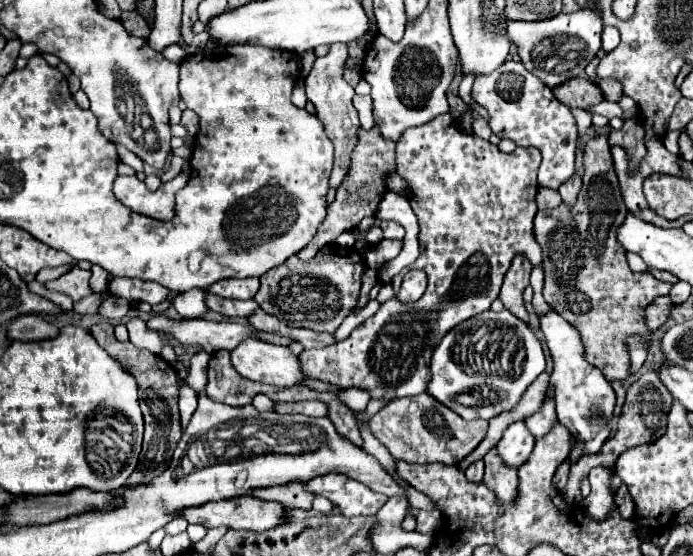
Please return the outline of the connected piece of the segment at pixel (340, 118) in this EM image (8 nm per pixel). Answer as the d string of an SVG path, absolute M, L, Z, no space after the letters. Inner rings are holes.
M332 44L328 56L318 58L314 68L306 76L306 98L316 106L316 116L324 124L324 130L334 144L334 168L330 174L330 188L338 188L340 182L346 178L350 170L350 154L356 148L356 138L358 138L358 128L360 128L358 112L352 106L354 88L342 78L346 58L348 58L348 46Z

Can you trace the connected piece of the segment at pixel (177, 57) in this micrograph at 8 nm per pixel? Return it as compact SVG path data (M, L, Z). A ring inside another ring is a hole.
M173 44L172 46L165 48L161 53L167 60L175 63L180 63L186 57L186 53L183 48L177 44Z

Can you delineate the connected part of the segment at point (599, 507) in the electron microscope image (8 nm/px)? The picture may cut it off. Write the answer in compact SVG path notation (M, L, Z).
M592 468L592 470L590 470L588 480L590 480L591 491L590 494L582 500L581 506L584 508L584 511L586 506L587 514L590 514L590 516L596 518L596 520L604 520L610 512L617 508L614 502L614 494L610 492L610 478L612 478L612 474L614 474L612 468Z

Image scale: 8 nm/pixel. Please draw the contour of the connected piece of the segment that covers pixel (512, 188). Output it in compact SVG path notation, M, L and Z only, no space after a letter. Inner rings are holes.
M442 114L434 120L430 120L428 124L424 126L418 126L418 128L410 128L402 134L402 140L396 144L396 172L410 184L412 188L412 194L410 194L410 204L412 204L412 210L414 214L418 216L418 224L420 224L420 234L418 234L418 242L420 242L420 256L418 260L412 264L412 268L416 270L424 270L428 274L428 288L426 288L426 294L418 300L418 302L412 302L412 304L400 304L396 298L384 302L380 306L380 310L370 318L366 320L362 326L358 326L346 340L342 342L336 342L332 346L326 346L326 348L316 348L316 350L304 350L300 354L300 362L302 362L302 368L304 372L310 376L310 378L316 378L316 380L322 380L322 382L328 382L328 384L338 384L338 386L344 386L344 388L362 388L362 390L368 390L372 394L372 398L384 398L386 402L388 400L394 400L394 398L402 398L402 396L416 396L416 394L422 394L428 386L428 380L430 380L430 358L432 358L432 350L440 344L440 338L444 338L444 334L448 330L452 330L456 324L484 312L490 308L490 304L498 298L498 292L500 292L500 286L502 286L502 280L512 264L512 258L516 256L528 256L528 262L532 266L538 266L542 262L542 250L540 246L534 242L534 236L532 236L532 220L536 215L536 192L538 192L538 182L536 182L536 172L538 172L538 166L540 166L540 150L536 148L516 148L512 154L504 154L500 152L494 144L490 144L488 140L482 140L474 134L464 134L464 130L458 128L460 124L456 122L456 118L452 118L450 114Z

